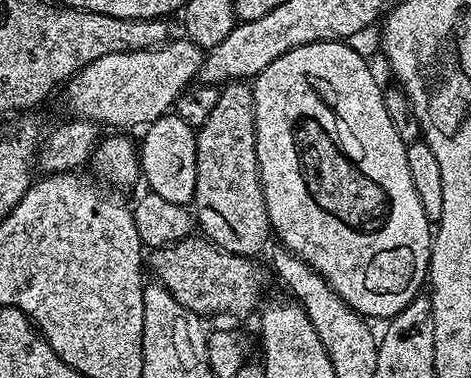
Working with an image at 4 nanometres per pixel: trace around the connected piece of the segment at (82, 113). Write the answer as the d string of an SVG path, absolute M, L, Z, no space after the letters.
M189 39L181 40L167 40L156 49L104 55L104 59L88 63L79 73L74 74L65 86L66 101L74 112L71 114L75 118L92 121L102 127L145 127L151 121L171 112L187 86L201 74L204 64L203 50L193 45Z

